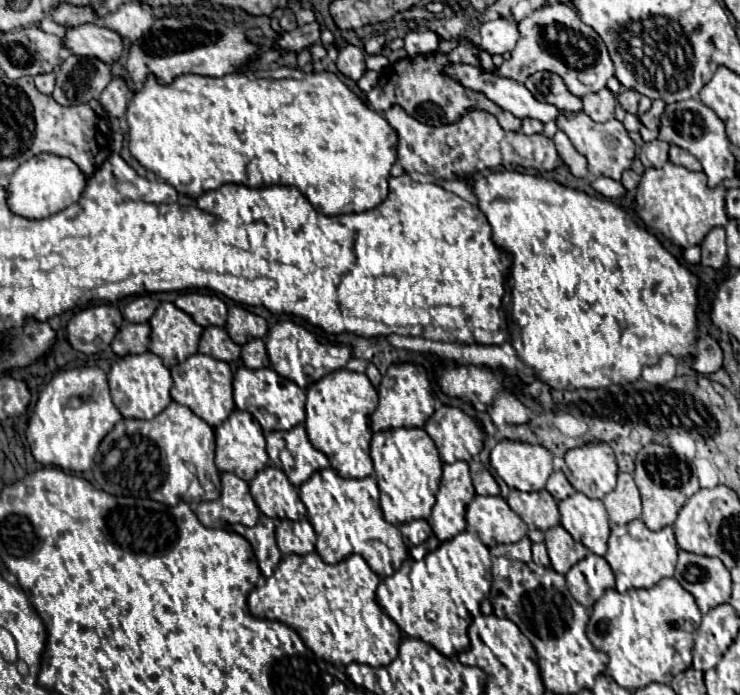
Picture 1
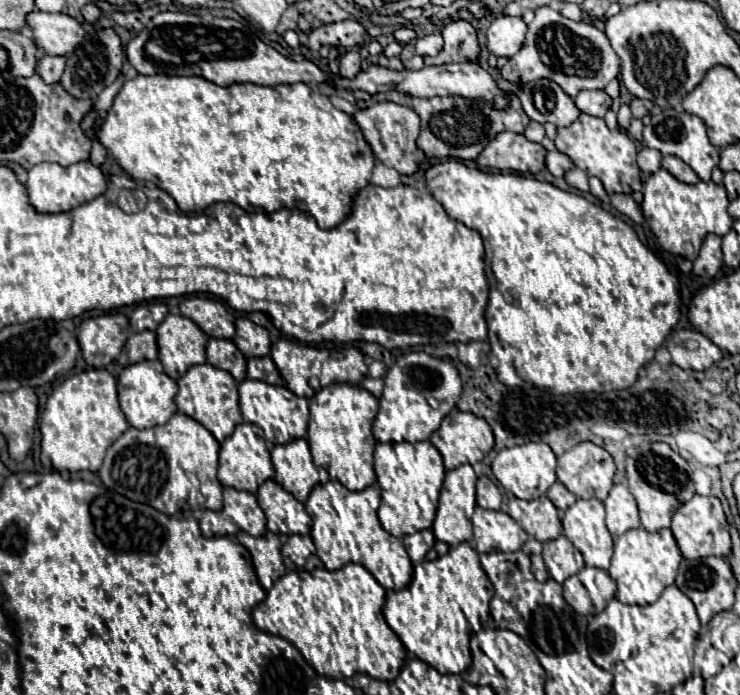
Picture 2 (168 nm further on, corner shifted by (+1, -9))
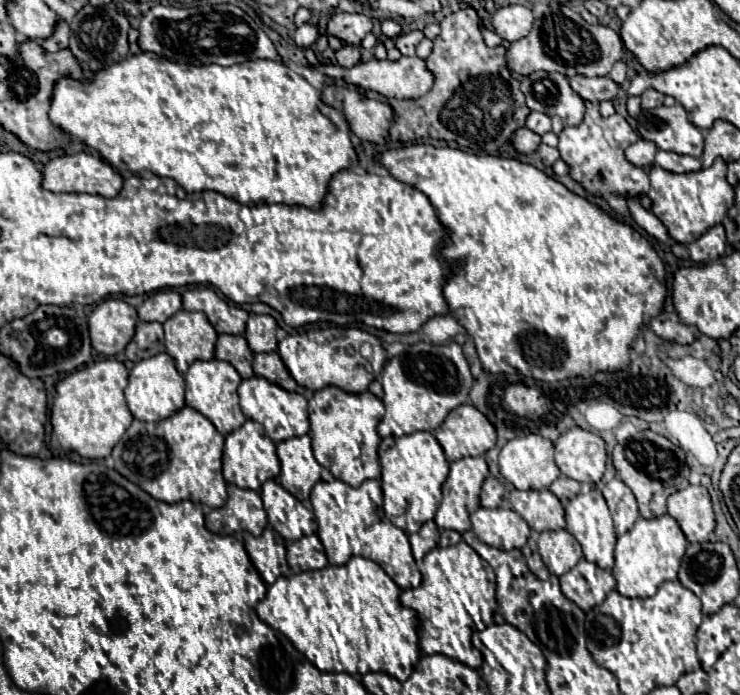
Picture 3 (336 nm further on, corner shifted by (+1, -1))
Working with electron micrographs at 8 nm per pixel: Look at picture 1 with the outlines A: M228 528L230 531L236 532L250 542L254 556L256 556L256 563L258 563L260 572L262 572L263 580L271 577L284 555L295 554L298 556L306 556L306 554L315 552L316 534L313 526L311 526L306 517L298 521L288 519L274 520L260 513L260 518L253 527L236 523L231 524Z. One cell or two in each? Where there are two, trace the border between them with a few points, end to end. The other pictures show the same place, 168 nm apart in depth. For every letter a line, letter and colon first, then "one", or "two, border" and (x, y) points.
A: two, border (275, 520), (275, 542), (283, 555)

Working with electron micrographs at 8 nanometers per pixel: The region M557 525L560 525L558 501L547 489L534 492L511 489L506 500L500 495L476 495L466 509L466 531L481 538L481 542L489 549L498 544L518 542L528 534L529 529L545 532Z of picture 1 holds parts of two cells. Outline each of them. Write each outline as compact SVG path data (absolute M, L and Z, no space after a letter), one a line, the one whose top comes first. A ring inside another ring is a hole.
M511 489L506 498L507 504L516 512L528 529L545 532L560 525L558 501L545 490L523 492Z
M476 495L467 506L466 531L481 538L489 549L518 542L528 530L527 524L500 495Z

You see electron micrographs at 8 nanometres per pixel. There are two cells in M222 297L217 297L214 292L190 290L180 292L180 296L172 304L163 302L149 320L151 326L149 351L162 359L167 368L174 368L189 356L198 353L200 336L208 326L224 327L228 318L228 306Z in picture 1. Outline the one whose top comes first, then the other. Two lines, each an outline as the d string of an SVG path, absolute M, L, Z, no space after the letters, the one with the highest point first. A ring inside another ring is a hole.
M190 290L180 292L174 303L204 329L208 326L226 325L228 306L221 299L222 297L217 297L214 292Z
M160 303L148 323L151 326L149 351L159 356L165 367L174 368L176 364L181 364L189 356L198 353L203 328L191 316L177 308L175 303Z

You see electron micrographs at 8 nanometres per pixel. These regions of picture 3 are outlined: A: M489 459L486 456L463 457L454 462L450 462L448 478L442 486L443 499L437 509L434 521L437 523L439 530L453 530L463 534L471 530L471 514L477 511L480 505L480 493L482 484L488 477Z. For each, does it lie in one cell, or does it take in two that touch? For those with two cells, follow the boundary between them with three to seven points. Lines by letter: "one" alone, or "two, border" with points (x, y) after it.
A: one

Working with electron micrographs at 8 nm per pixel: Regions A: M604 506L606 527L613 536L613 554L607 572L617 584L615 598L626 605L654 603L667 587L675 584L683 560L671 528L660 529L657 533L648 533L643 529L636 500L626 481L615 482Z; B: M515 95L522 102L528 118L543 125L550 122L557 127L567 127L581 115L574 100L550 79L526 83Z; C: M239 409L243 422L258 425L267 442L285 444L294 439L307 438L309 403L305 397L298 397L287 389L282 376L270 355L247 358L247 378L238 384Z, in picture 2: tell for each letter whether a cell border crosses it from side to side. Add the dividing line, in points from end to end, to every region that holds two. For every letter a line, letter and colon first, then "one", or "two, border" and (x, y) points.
A: two, border (641, 526), (629, 528), (613, 538)
B: one
C: two, border (247, 378), (256, 378), (274, 385), (282, 384), (284, 386)

